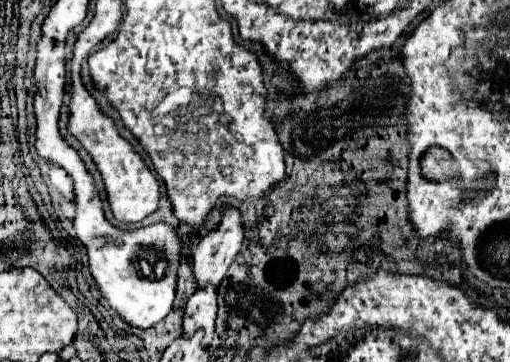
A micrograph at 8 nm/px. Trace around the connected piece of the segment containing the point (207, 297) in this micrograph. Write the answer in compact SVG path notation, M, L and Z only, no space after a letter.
M207 284L187 300L183 318L185 334L193 334L197 328L203 328L205 344L211 344L215 332L215 316L217 316L217 288L213 284Z

